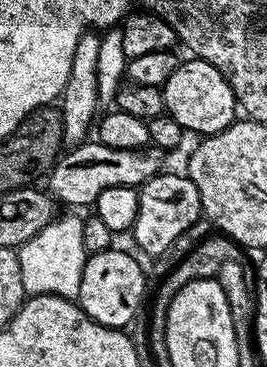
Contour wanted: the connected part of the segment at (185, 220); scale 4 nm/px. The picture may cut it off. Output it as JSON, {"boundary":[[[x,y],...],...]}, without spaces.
{"boundary":[[[161,171],[159,175],[150,178],[138,188],[138,218],[132,223],[130,236],[136,239],[136,244],[148,256],[160,256],[172,248],[172,243],[183,232],[188,232],[196,223],[201,223],[202,213],[198,186],[186,174],[180,176],[176,172]]]}

